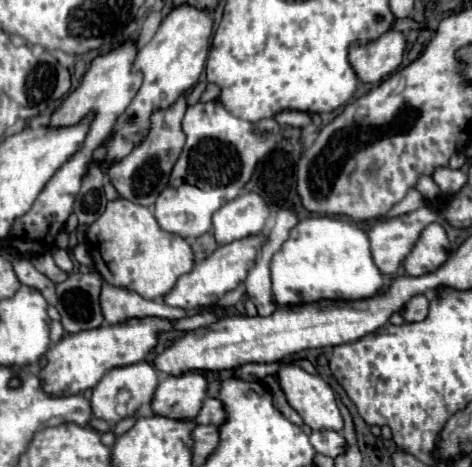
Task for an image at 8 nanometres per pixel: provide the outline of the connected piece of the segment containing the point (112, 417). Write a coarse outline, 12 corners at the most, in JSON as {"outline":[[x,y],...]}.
{"outline":[[112,368],[92,392],[96,418],[116,424],[150,404],[158,370]]}

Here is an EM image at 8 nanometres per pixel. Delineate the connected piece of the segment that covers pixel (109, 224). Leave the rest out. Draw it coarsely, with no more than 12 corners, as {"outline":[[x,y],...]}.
{"outline":[[126,198],[88,226],[98,274],[144,298],[194,266],[190,244]]}

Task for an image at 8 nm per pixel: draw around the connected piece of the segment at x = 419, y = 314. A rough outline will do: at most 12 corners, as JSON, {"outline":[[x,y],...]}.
{"outline":[[424,294],[410,298],[402,308],[406,322],[420,322],[428,314]]}

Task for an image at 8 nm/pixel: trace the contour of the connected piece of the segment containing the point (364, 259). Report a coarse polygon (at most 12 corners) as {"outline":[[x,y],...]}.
{"outline":[[300,220],[272,256],[280,306],[382,290],[366,230]]}

